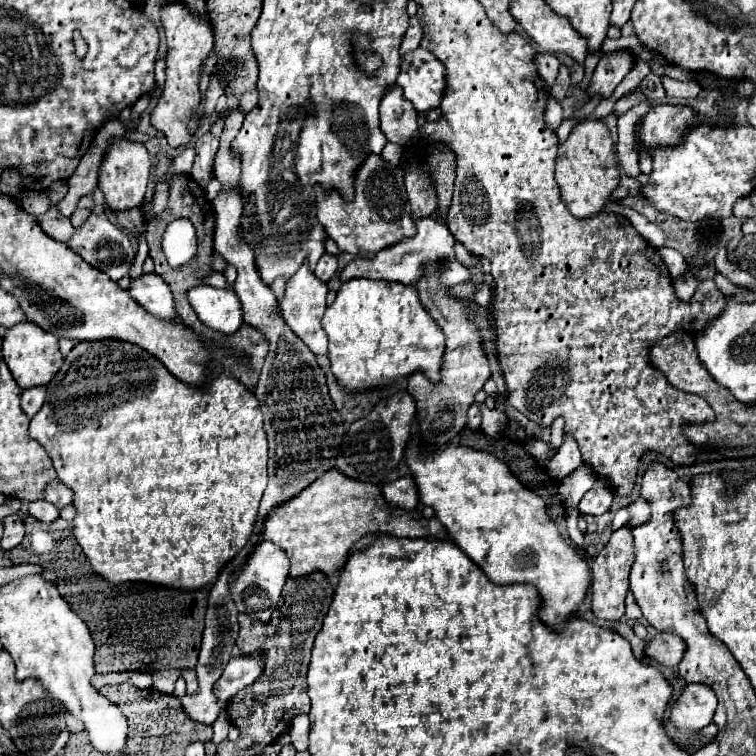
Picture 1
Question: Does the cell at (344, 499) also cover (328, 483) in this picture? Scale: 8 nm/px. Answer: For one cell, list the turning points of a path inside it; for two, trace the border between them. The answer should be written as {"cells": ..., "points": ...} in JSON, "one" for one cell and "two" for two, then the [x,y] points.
{"cells":"one","points":[[333,495]]}

